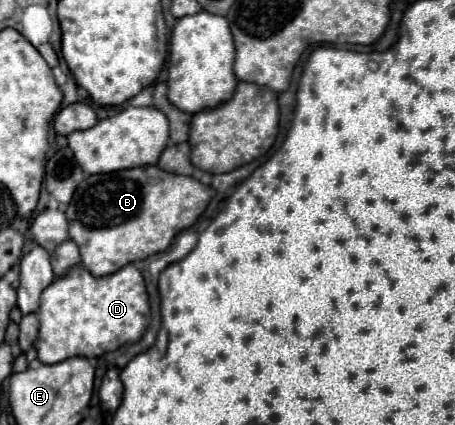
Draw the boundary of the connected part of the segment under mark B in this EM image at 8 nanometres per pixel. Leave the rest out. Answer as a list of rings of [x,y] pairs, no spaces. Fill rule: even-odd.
[[[144,165],[106,175],[92,175],[80,183],[80,187],[72,197],[72,203],[66,207],[70,239],[80,249],[82,267],[88,269],[94,277],[104,277],[116,273],[120,267],[128,263],[166,251],[180,231],[188,229],[198,221],[198,217],[210,203],[212,195],[214,195],[212,187],[202,185],[192,177],[166,173],[156,165]]]

